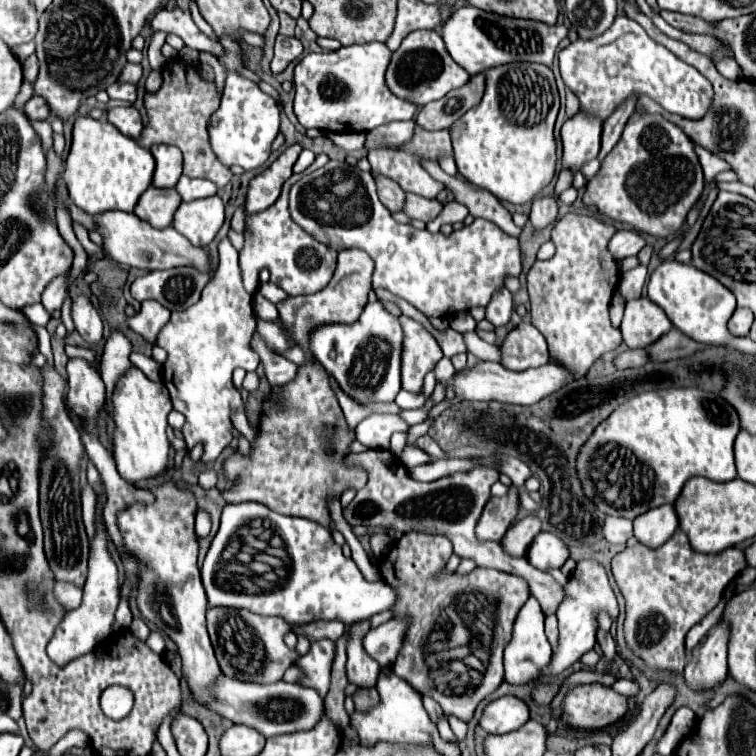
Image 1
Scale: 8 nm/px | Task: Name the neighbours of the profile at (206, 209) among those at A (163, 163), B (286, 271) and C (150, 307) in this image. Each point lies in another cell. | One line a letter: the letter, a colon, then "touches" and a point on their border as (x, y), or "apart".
A: apart
B: apart
C: apart

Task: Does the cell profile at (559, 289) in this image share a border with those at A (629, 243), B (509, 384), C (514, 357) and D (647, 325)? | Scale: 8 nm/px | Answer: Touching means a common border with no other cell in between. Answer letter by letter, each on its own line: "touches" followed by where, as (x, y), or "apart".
A: touches (609, 250)
B: touches (562, 368)
C: touches (543, 337)
D: touches (621, 335)

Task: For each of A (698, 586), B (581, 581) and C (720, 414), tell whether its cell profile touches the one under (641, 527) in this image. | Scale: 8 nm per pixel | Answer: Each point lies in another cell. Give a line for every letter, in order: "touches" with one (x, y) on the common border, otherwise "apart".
A: touches (660, 545)
B: apart
C: touches (652, 509)

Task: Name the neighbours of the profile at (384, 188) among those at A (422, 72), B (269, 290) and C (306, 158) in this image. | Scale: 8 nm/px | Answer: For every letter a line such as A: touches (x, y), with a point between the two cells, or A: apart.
A: apart
B: apart
C: apart

